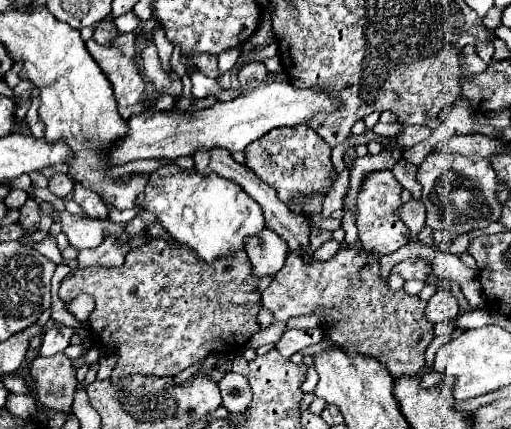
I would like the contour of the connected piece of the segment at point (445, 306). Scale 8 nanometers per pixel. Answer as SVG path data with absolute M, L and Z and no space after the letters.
M438 289L436 295L428 301L426 317L430 323L442 323L446 319L452 319L458 315L458 303L456 297L448 289Z

